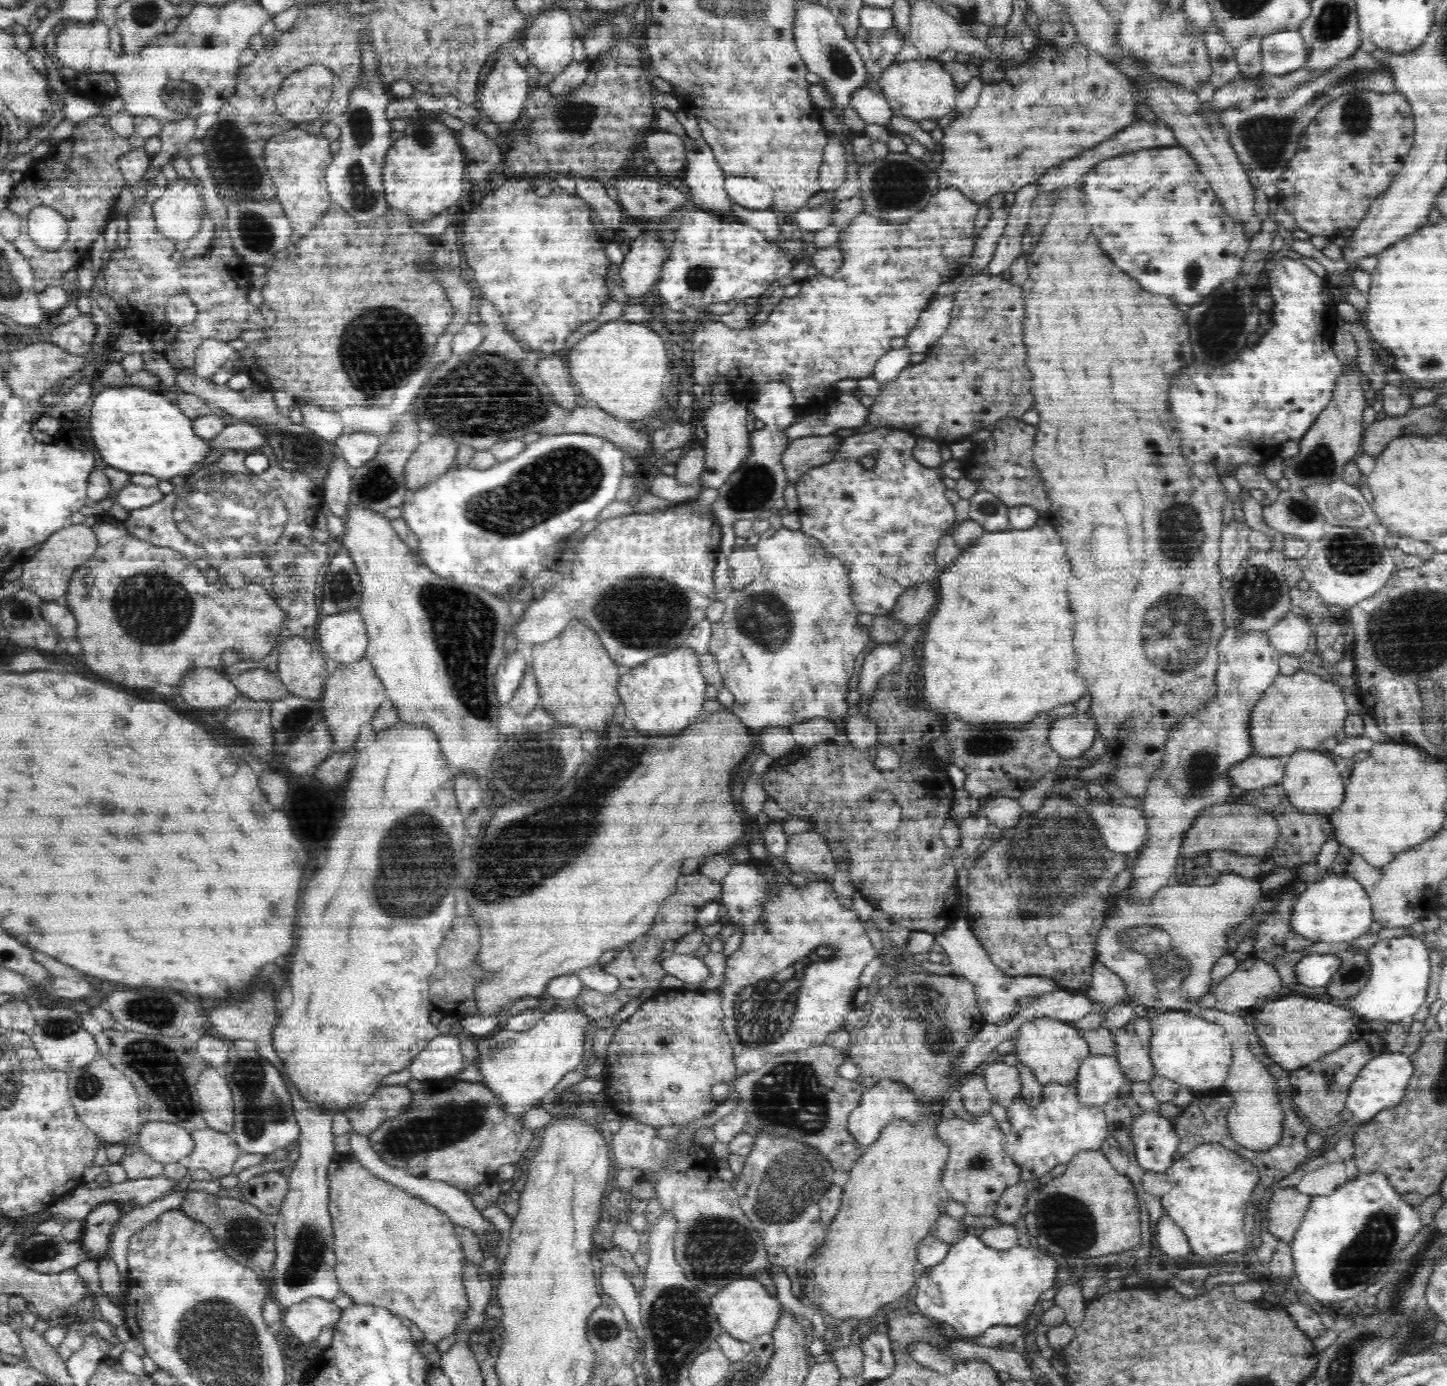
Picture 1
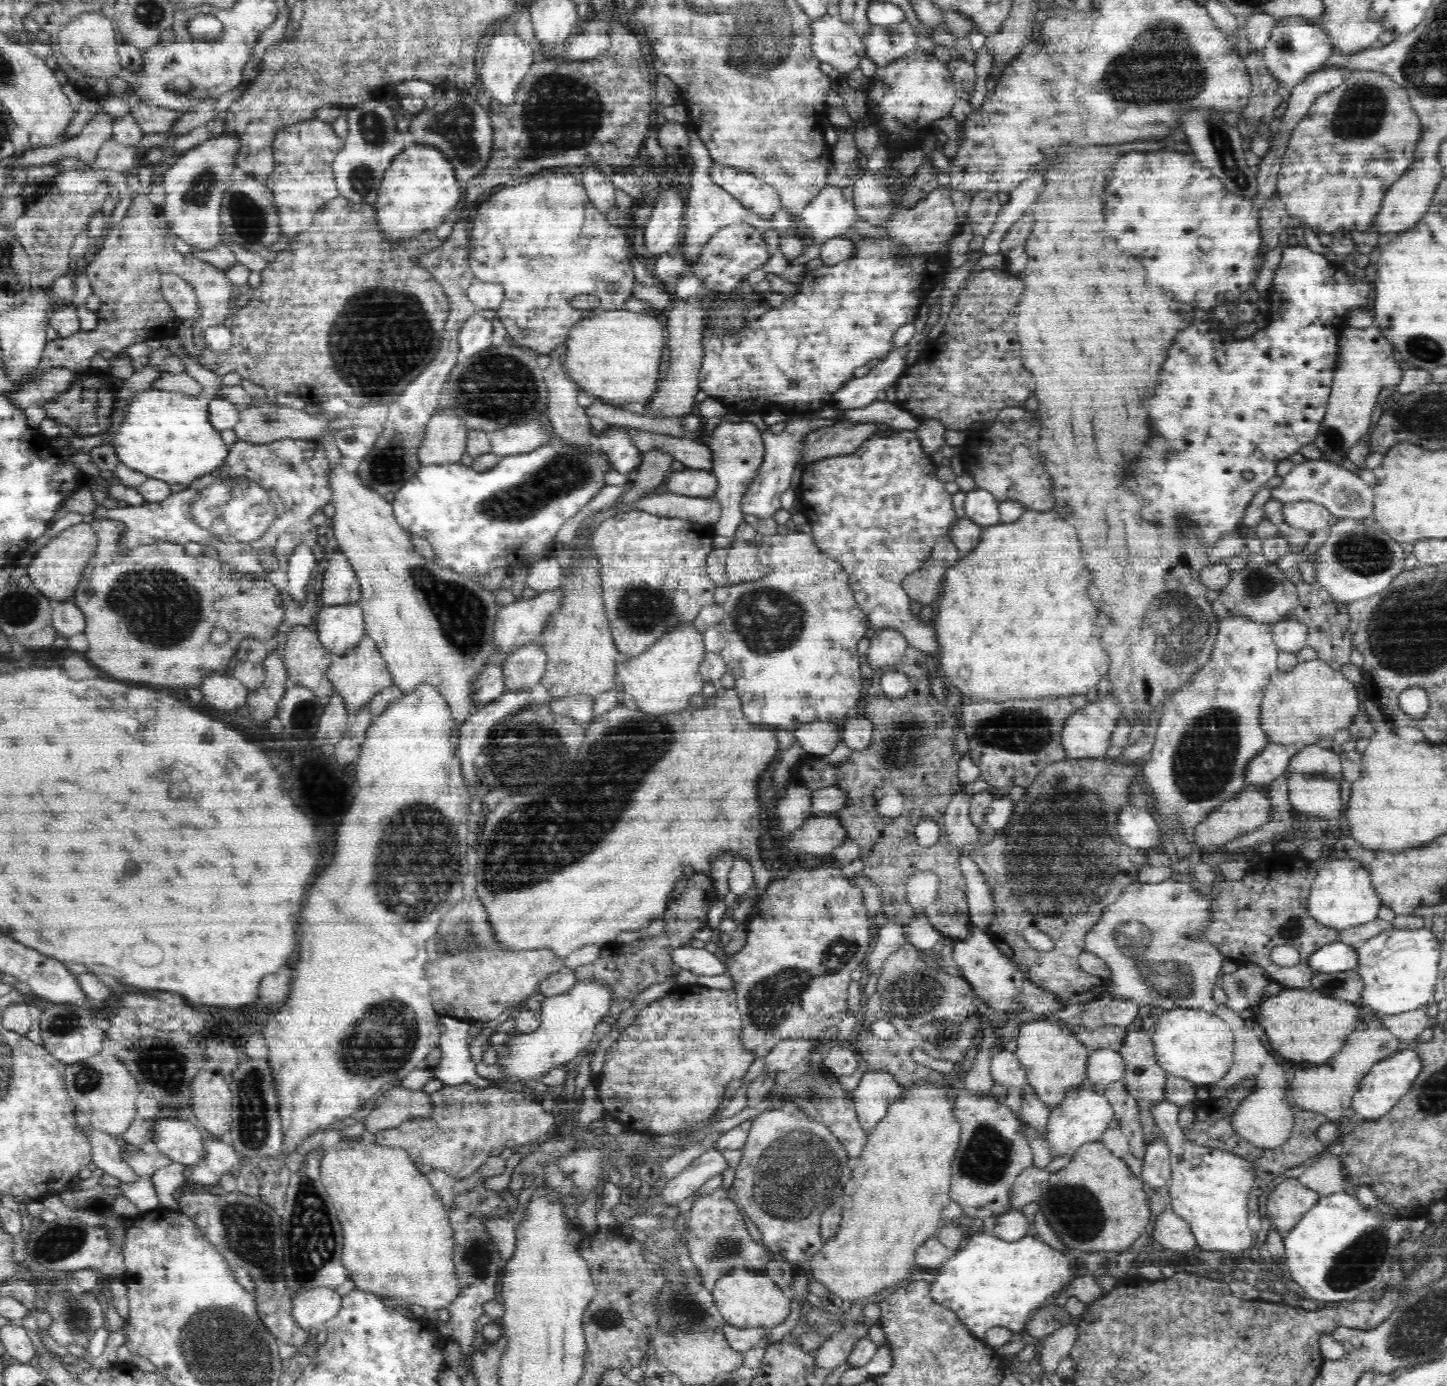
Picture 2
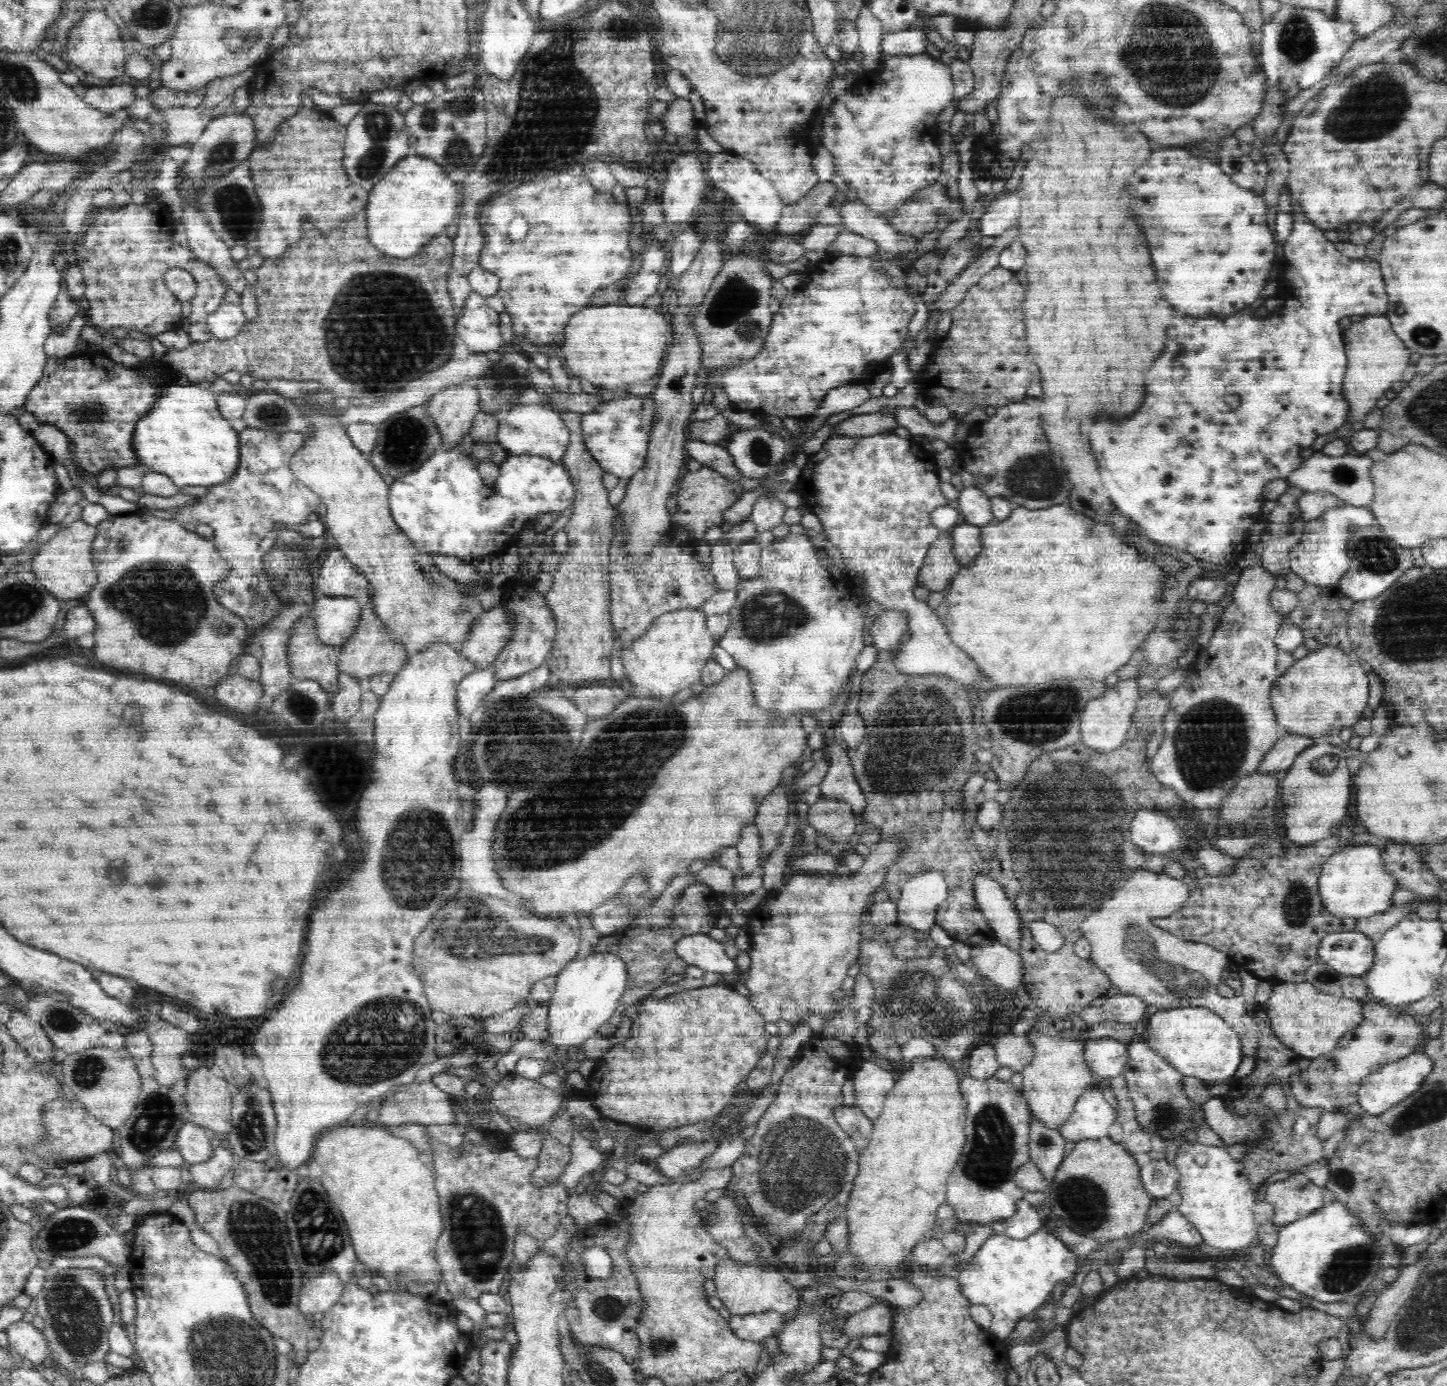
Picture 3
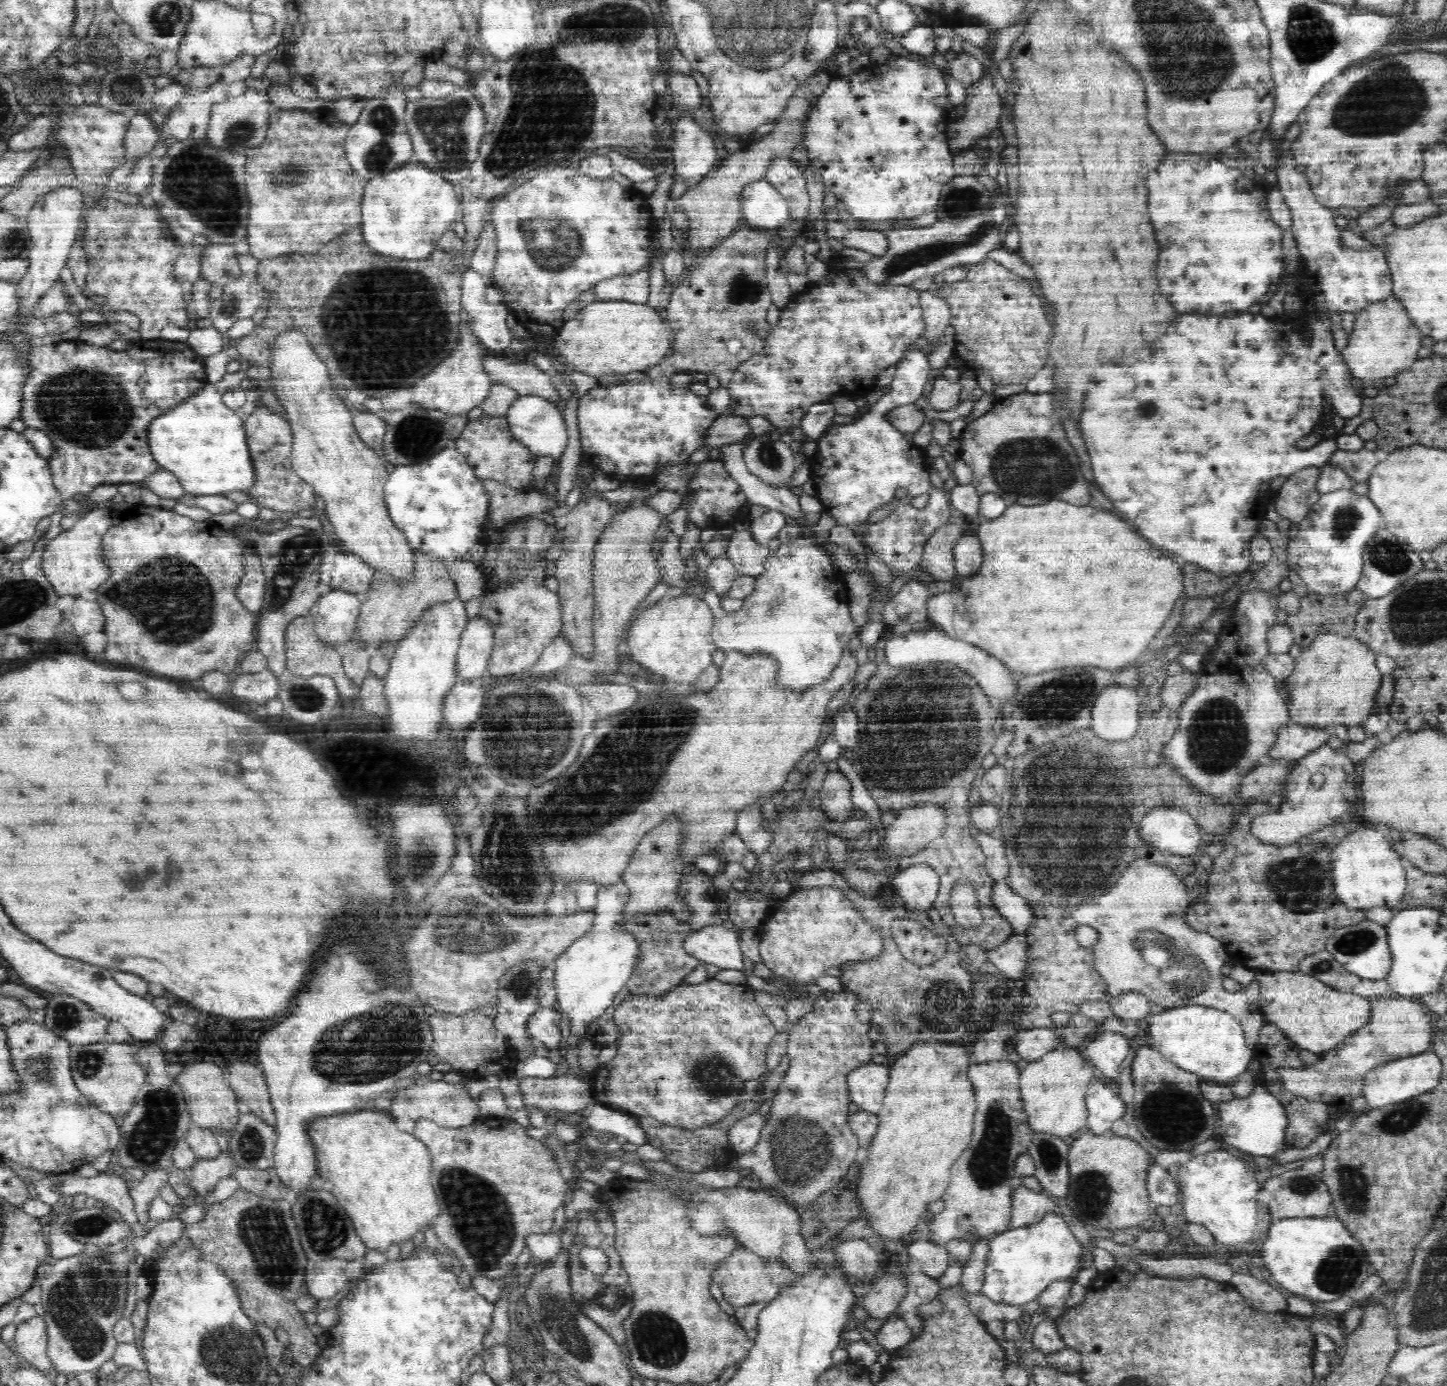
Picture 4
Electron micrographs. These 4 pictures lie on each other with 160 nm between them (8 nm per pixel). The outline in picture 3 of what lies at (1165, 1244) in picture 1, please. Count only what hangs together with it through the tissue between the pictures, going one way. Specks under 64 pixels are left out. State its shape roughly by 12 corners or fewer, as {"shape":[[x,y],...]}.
{"shape":[[1179,1211],[1168,1212],[1150,1227],[1146,1240],[1203,1243],[1194,1225]]}

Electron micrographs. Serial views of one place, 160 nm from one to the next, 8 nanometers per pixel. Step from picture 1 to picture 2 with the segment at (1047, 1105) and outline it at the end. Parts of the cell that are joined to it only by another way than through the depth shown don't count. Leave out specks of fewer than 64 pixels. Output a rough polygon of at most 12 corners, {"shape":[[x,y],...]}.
{"shape":[[1072,1088],[1044,1138],[1027,1124],[1033,1166],[1100,1141],[1113,1116],[1103,1092]]}

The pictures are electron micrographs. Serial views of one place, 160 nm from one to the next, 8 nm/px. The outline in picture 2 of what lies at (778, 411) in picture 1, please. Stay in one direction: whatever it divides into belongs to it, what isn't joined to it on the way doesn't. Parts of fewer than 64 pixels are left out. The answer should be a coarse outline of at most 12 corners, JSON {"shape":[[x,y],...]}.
{"shape":[[837,418],[764,431],[765,458],[741,499],[758,519],[782,508],[806,435]]}

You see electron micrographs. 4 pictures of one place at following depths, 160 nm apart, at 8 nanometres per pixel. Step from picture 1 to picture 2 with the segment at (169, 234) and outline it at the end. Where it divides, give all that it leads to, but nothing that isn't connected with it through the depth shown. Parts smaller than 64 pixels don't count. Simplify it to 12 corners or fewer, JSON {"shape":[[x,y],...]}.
{"shape":[[224,132],[175,160],[161,183],[172,237],[222,240],[224,182],[240,136]]}

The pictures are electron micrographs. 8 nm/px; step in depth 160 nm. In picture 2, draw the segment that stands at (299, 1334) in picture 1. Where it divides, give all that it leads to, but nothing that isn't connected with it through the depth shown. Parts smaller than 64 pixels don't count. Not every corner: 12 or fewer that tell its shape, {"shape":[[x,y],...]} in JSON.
{"shape":[[310,1288],[293,1296],[294,1321],[307,1331],[338,1315],[336,1290]]}

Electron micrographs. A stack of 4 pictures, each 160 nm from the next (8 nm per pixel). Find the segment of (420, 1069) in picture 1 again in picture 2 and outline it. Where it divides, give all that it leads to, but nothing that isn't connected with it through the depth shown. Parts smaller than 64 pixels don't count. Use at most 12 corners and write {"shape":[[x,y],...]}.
{"shape":[[442,1015],[433,1078],[444,1085],[493,1081],[476,1073],[470,1057],[471,1021]]}

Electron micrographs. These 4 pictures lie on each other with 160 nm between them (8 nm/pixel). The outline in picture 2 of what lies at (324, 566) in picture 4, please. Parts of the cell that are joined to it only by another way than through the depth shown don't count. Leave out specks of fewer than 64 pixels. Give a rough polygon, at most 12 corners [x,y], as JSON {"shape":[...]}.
{"shape":[[341,550],[321,581],[322,604],[359,602],[355,570]]}

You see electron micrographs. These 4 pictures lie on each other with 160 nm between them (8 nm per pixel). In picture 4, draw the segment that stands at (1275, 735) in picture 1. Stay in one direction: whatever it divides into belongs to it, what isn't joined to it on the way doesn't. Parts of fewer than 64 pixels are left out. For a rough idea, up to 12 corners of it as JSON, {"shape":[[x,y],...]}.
{"shape":[[1318,634],[1281,684],[1289,719],[1324,729],[1376,712],[1382,674],[1354,636]]}

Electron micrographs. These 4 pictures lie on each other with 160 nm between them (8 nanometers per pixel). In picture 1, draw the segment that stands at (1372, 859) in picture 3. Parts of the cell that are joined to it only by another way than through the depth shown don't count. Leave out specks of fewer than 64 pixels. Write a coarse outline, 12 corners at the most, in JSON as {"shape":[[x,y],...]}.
{"shape":[[1330,870],[1294,903],[1293,931],[1314,943],[1369,931],[1373,905]]}

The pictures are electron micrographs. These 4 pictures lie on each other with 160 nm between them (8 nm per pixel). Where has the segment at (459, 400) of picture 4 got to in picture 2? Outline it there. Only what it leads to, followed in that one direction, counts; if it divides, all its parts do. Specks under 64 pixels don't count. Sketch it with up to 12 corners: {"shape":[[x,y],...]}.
{"shape":[[456,409],[428,421],[421,466],[460,461],[467,428]]}

